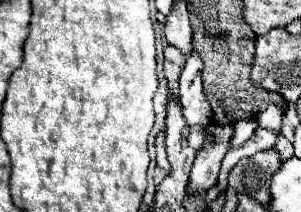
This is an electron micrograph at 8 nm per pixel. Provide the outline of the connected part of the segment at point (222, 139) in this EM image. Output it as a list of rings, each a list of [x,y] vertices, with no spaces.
[[[209,124],[207,130],[211,130],[211,136],[215,138],[211,148],[203,148],[191,168],[189,174],[189,184],[187,192],[197,194],[201,190],[209,190],[217,184],[217,174],[221,160],[225,152],[229,150],[229,142],[233,138],[233,126],[219,126],[219,124]]]

